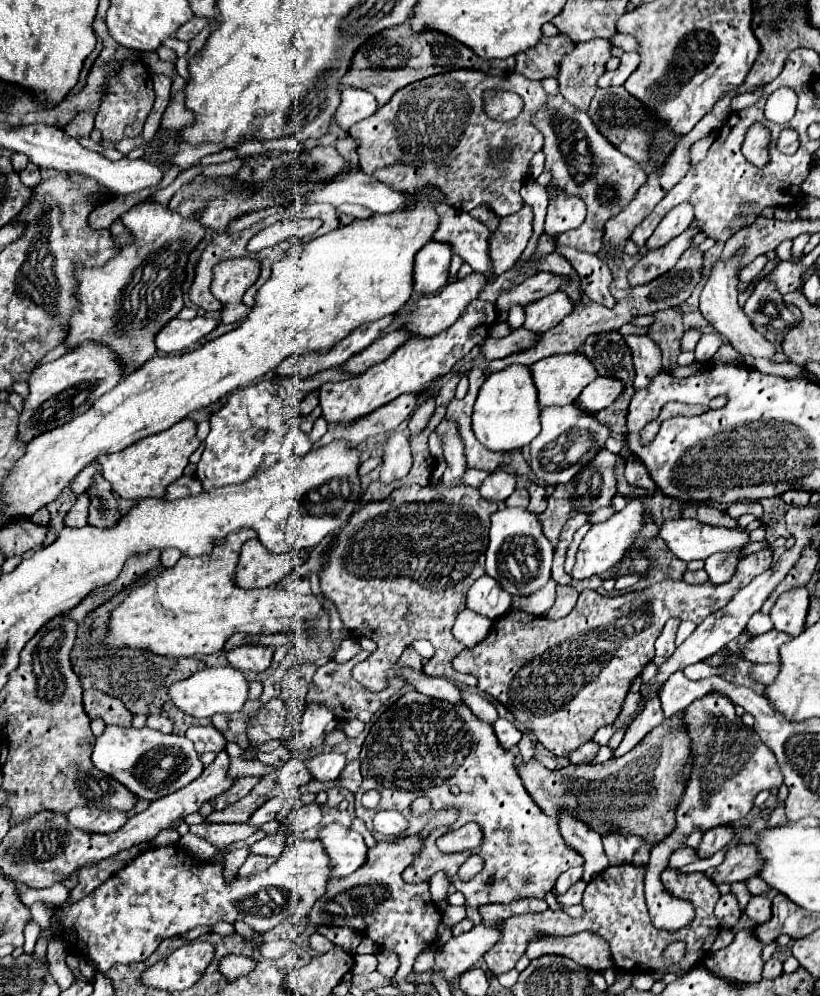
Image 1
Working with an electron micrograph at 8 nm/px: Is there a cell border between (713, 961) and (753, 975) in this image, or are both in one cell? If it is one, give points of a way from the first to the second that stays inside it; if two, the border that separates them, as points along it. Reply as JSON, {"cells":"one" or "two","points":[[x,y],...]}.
{"cells":"one","points":[[735,969]]}

